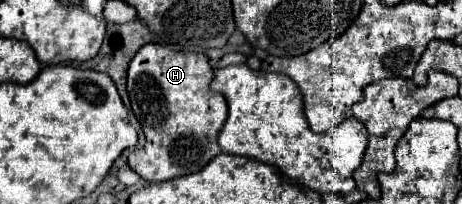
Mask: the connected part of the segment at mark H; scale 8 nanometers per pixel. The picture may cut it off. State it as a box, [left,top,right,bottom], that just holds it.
[128,43,228,181]

